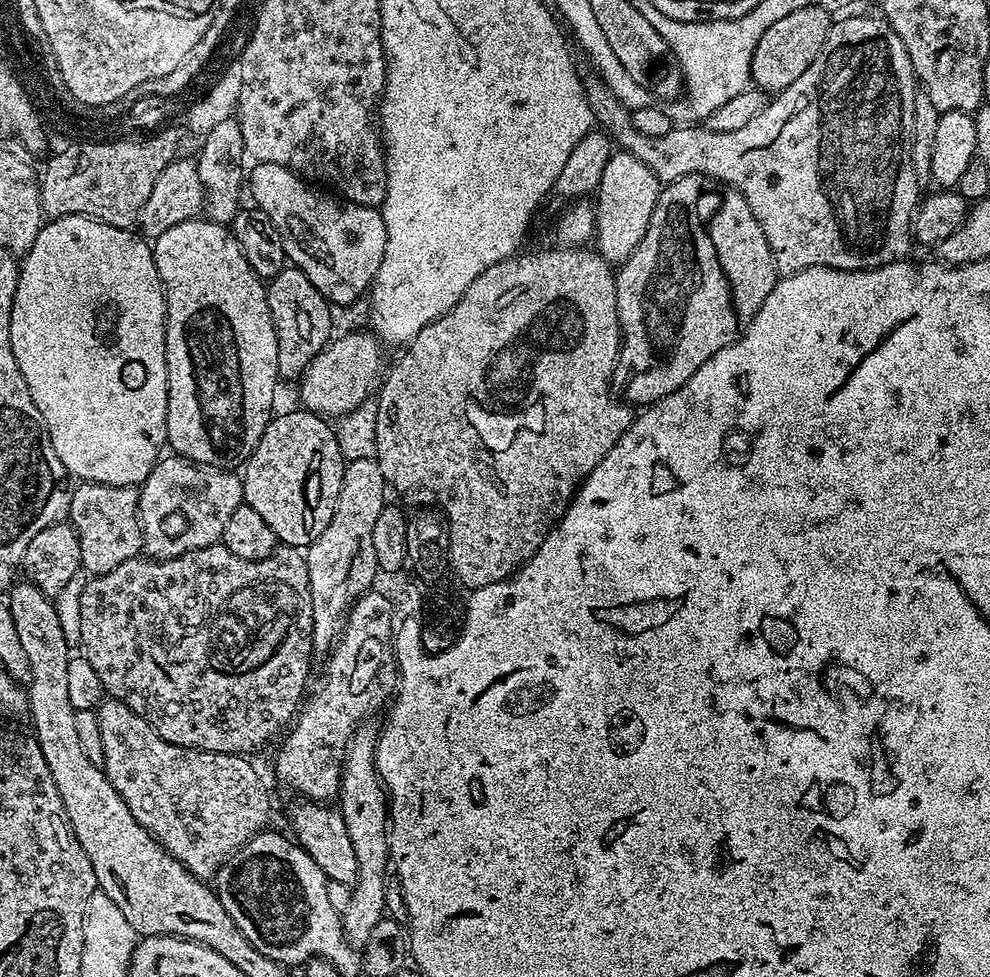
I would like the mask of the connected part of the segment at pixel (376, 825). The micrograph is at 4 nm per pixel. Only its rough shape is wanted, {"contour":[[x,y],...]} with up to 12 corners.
{"contour":[[357,727],[340,769],[358,878],[342,913],[363,946],[385,919],[388,800],[377,729]]}

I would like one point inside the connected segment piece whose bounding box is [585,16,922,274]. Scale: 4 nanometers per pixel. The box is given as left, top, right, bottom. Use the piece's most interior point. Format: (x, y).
(825, 167)

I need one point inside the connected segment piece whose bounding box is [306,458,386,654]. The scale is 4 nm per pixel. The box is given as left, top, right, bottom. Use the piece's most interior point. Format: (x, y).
(341, 566)

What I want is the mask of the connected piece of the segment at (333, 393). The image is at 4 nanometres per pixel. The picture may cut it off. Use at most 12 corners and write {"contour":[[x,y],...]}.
{"contour":[[375,335],[335,337],[298,384],[307,411],[348,415],[375,391]]}

